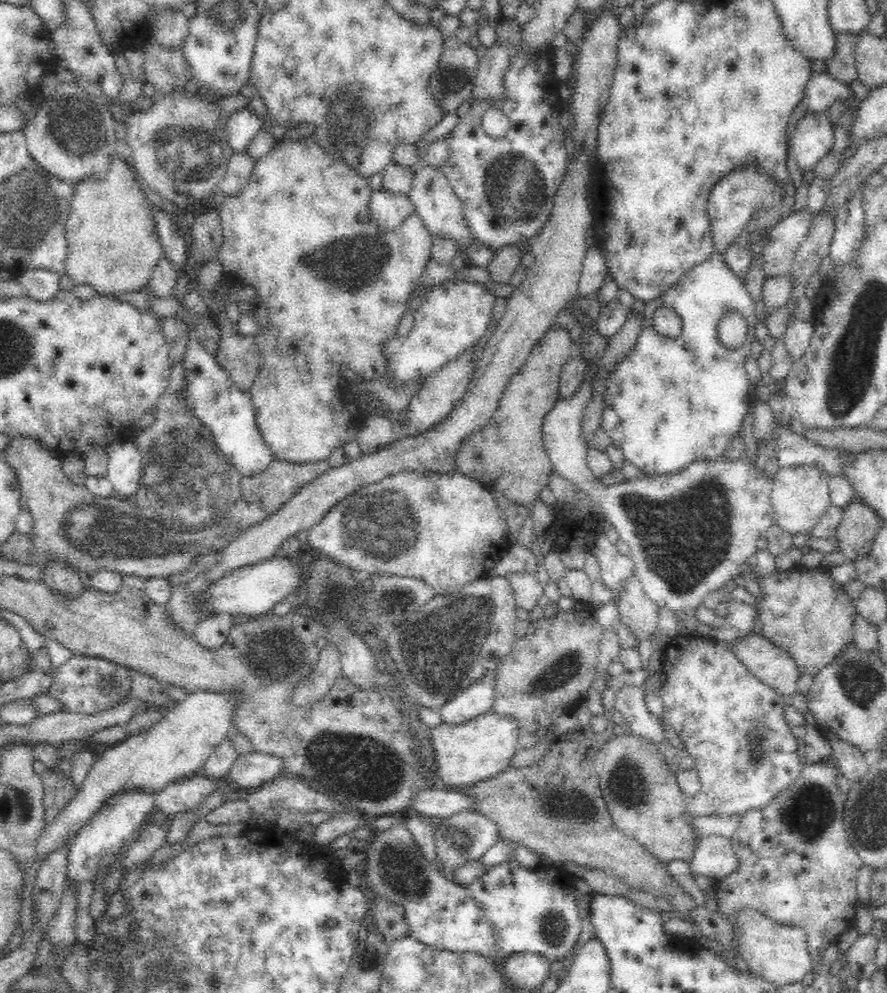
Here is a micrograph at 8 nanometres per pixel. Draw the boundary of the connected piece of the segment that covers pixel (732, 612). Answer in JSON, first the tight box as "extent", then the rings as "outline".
{"extent":[714,602,760,642],"outline":[[[732,602],[728,608],[728,614],[724,616],[724,624],[720,628],[714,628],[716,640],[722,642],[734,642],[742,640],[742,636],[752,636],[760,630],[758,622],[758,610],[746,602]]]}

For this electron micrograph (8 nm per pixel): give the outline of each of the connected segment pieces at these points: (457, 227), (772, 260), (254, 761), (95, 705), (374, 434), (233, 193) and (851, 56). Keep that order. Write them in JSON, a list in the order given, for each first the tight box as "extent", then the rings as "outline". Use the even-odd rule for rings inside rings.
[{"extent":[408,166,476,250],"outline":[[[420,166],[416,168],[416,176],[414,176],[414,186],[408,192],[410,200],[416,208],[416,214],[422,216],[426,228],[430,230],[430,234],[436,236],[446,236],[450,240],[454,240],[458,246],[464,246],[466,250],[472,246],[472,240],[476,240],[476,236],[470,232],[464,214],[462,214],[462,202],[458,196],[454,196],[452,186],[448,184],[448,180],[444,178],[444,172],[436,166]]]},{"extent":[760,210,814,280],"outline":[[[802,210],[796,214],[788,214],[772,228],[772,232],[768,234],[768,244],[760,250],[760,268],[766,280],[788,274],[792,270],[798,246],[806,240],[812,220],[814,216]]]},{"extent":[226,752,288,792],"outline":[[[250,752],[240,756],[232,768],[228,770],[226,780],[232,782],[234,786],[240,788],[240,792],[254,790],[274,778],[278,774],[288,772],[286,770],[286,760],[274,754],[262,754],[262,752]]]},{"extent":[46,654,130,714],"outline":[[[76,654],[68,658],[58,674],[54,676],[46,694],[50,698],[58,698],[66,712],[80,712],[80,714],[98,714],[118,702],[122,702],[130,692],[130,668],[114,664],[104,658],[90,658],[84,654]]]},{"extent":[356,416,410,456],"outline":[[[372,416],[370,420],[364,420],[362,432],[358,432],[358,436],[356,436],[360,454],[362,456],[366,456],[366,454],[372,456],[380,448],[390,446],[390,444],[410,436],[410,432],[406,428],[402,428],[402,430],[398,430],[398,428],[402,428],[402,422],[398,422],[398,420],[394,420],[390,424],[384,418],[378,418],[378,416]]]},{"extent":[220,152,256,198],"outline":[[[234,152],[226,162],[226,170],[220,182],[220,192],[230,198],[236,198],[246,188],[254,170],[254,162],[256,160],[250,154]]]},{"extent":[826,32,858,84],"outline":[[[838,32],[838,50],[826,62],[830,66],[828,74],[832,78],[836,78],[840,84],[850,82],[850,80],[858,80],[858,74],[856,74],[856,42],[858,42],[858,34]]]}]

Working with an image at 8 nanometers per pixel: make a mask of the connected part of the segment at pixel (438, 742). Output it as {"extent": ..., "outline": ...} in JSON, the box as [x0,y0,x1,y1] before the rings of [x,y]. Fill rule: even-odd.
{"extent":[430,710,520,786],"outline":[[[490,710],[462,724],[442,722],[440,726],[430,728],[430,736],[438,780],[448,786],[472,786],[498,776],[508,766],[510,758],[518,750],[520,728],[510,716],[500,716]]]}

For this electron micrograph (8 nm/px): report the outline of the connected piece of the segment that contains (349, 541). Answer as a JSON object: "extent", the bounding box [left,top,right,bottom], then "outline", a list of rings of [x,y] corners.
{"extent":[308,470,512,596],"outline":[[[408,470],[362,486],[336,502],[326,516],[308,530],[308,546],[360,574],[420,578],[436,596],[450,596],[466,588],[466,584],[490,578],[492,568],[506,558],[512,542],[508,538],[508,518],[498,506],[490,486],[484,486],[464,472],[440,474],[436,470]]]}

